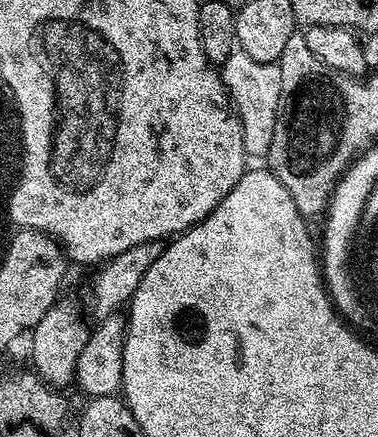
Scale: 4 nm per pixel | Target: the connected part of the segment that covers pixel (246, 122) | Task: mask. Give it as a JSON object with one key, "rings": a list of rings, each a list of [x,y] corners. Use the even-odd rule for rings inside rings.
{"rings":[[[237,50],[230,54],[230,58],[226,58],[219,74],[220,81],[224,83],[224,88],[228,92],[234,115],[242,126],[244,149],[247,150],[249,157],[267,157],[271,140],[274,138],[275,120],[282,93],[282,70],[279,63],[254,62],[250,54]]]}

